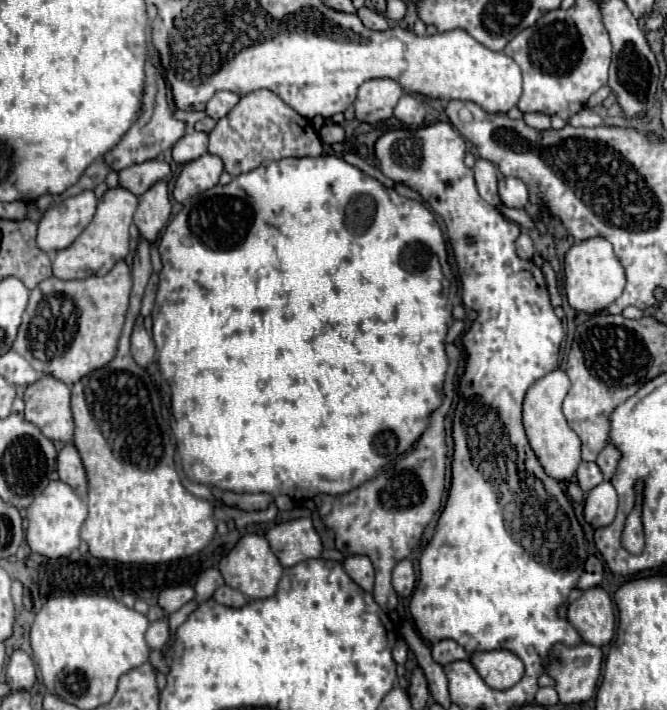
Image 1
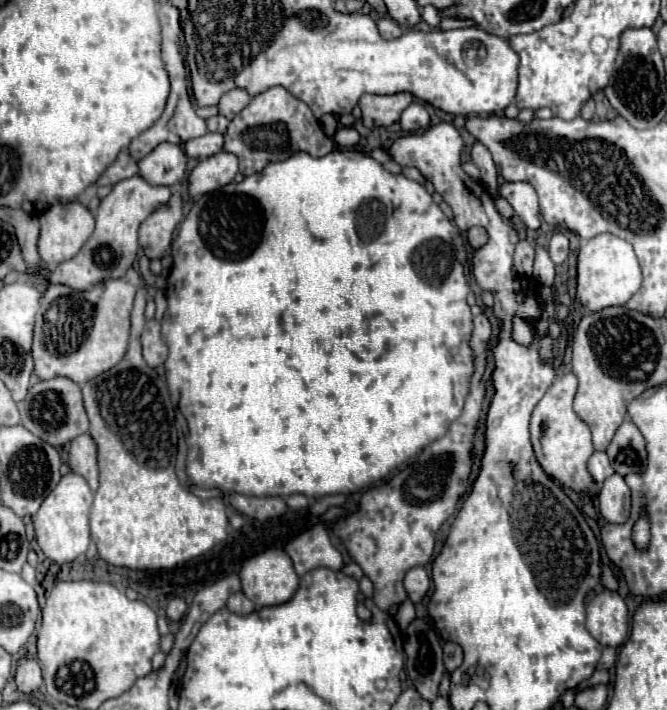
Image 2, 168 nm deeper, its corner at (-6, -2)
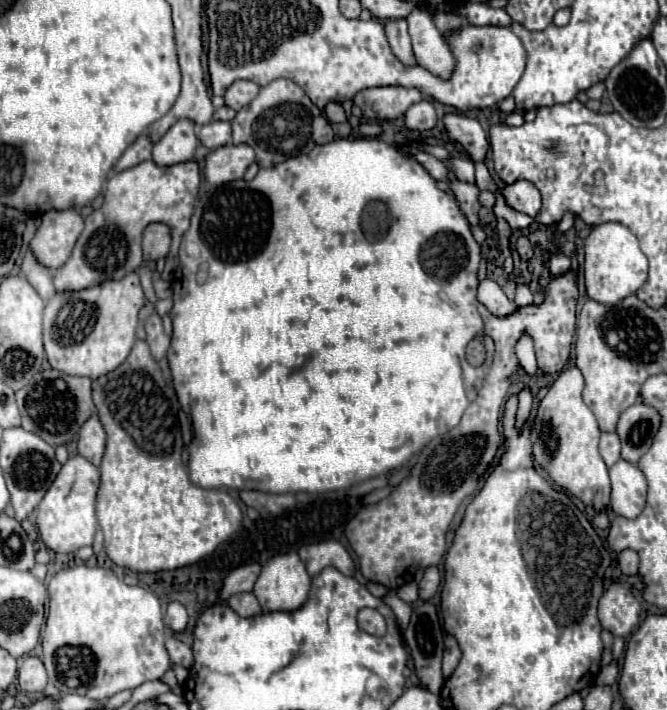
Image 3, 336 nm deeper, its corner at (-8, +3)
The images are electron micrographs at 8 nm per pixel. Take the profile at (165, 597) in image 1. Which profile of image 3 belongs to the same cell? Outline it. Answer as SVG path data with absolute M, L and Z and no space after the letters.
M171 602L167 606L167 614L165 614L165 624L175 630L175 632L181 632L185 630L187 626L187 610L181 602Z

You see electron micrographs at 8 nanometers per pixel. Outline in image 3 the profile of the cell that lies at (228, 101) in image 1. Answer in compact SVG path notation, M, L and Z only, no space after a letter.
M237 80L225 92L225 104L233 110L241 110L243 106L247 106L255 98L255 94L259 94L259 86L255 86L255 82Z

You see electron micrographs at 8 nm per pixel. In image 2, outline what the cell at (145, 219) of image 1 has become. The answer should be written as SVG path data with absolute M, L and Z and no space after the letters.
M175 193L169 205L159 207L153 215L149 215L139 227L139 245L149 259L163 259L171 253L173 231L183 219L181 197Z

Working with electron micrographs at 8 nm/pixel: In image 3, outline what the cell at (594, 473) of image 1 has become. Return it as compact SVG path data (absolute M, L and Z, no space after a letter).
M615 432L601 434L599 452L601 452L601 458L603 458L603 462L605 462L607 468L611 468L619 460L619 438L617 438Z

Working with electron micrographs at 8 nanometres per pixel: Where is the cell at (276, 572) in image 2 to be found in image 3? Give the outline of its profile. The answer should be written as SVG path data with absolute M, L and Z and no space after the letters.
M297 552L277 554L267 560L253 586L261 608L265 612L291 612L305 604L311 576L305 572Z

